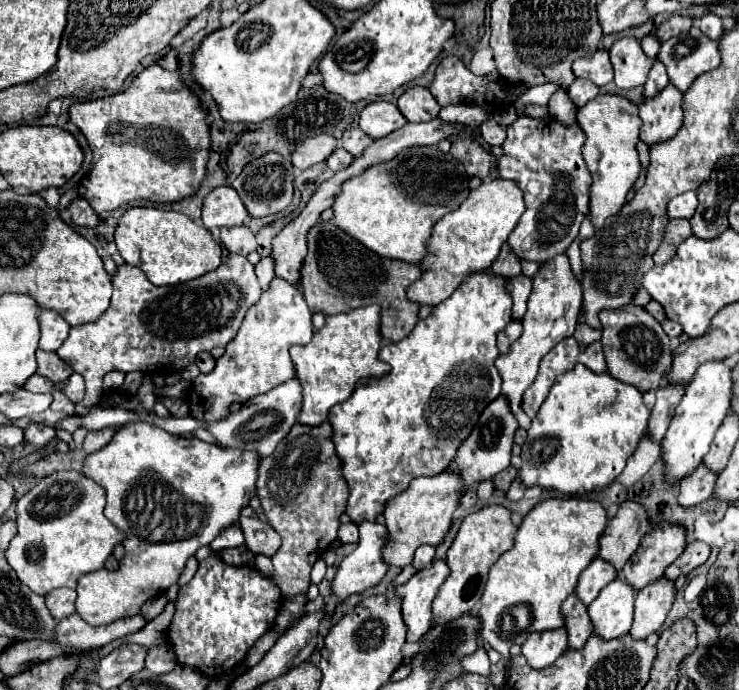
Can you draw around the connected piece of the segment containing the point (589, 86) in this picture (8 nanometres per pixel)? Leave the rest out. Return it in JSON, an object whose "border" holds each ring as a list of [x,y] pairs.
{"border":[[[576,78],[576,80],[572,82],[572,86],[568,88],[568,96],[570,96],[570,100],[572,100],[578,108],[584,106],[588,100],[596,98],[598,92],[600,92],[600,88],[594,86],[594,82],[582,80],[582,78]]]}

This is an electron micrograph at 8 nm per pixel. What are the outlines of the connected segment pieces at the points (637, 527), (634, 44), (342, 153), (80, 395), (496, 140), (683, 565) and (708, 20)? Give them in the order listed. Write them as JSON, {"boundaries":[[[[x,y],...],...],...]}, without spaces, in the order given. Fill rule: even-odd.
{"boundaries":[[[[624,502],[608,522],[598,540],[598,558],[610,562],[618,572],[638,550],[640,538],[650,530],[646,510],[640,504]]],[[[620,38],[610,48],[610,60],[614,66],[614,84],[620,90],[630,90],[636,86],[642,86],[648,78],[648,72],[654,64],[642,48],[636,38]]],[[[338,146],[338,148],[330,154],[330,158],[326,160],[326,164],[328,164],[330,170],[338,172],[338,170],[344,170],[346,166],[350,166],[352,160],[354,160],[354,156],[352,156],[348,150],[344,150],[342,146]]],[[[73,373],[66,382],[65,395],[74,404],[83,400],[85,396],[85,382],[78,373]]],[[[486,120],[480,126],[480,136],[484,138],[486,144],[498,144],[500,146],[504,142],[504,138],[506,138],[506,130],[500,124],[496,124],[494,120]]],[[[692,542],[668,568],[664,578],[676,582],[682,574],[690,574],[694,568],[698,568],[700,564],[704,564],[710,556],[710,546],[704,542]]],[[[712,12],[704,14],[704,16],[700,18],[698,26],[700,26],[700,30],[702,30],[708,38],[718,40],[718,38],[722,36],[722,22],[720,22],[720,18],[718,18],[716,14],[712,14]]]]}

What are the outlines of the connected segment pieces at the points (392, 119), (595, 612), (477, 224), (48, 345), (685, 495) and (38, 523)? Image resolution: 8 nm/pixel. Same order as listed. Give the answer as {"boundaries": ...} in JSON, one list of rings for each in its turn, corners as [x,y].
{"boundaries":[[[[372,102],[360,112],[360,128],[372,138],[384,138],[406,124],[398,106],[392,102]]],[[[620,578],[604,586],[598,598],[588,606],[594,634],[602,640],[612,640],[628,634],[634,618],[634,596],[636,590]]],[[[486,180],[470,192],[458,210],[442,216],[434,224],[434,234],[426,244],[426,258],[420,262],[422,276],[408,286],[406,296],[424,306],[438,306],[444,302],[470,272],[486,270],[492,266],[510,232],[516,228],[522,212],[526,210],[522,190],[512,180]]],[[[42,310],[38,316],[40,322],[40,348],[42,350],[58,350],[66,340],[70,326],[68,322],[54,310]]],[[[704,464],[698,466],[688,478],[684,478],[680,482],[680,490],[678,490],[678,504],[688,508],[688,506],[696,506],[702,504],[704,500],[712,498],[714,492],[714,482],[716,482],[716,472],[708,470]]],[[[74,470],[54,472],[46,476],[40,484],[36,484],[28,494],[24,494],[16,502],[18,534],[12,538],[6,550],[6,562],[18,574],[20,582],[26,584],[32,592],[46,596],[50,594],[50,590],[56,588],[76,588],[76,580],[82,574],[104,568],[104,562],[112,554],[112,548],[116,544],[122,544],[124,540],[124,534],[116,530],[110,520],[106,520],[104,504],[106,504],[104,490],[94,480]]]]}

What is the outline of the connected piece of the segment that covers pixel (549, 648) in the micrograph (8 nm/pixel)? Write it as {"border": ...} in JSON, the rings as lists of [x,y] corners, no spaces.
{"border":[[[564,628],[534,632],[522,644],[522,654],[534,670],[542,670],[550,666],[558,656],[568,650],[568,638]]]}

